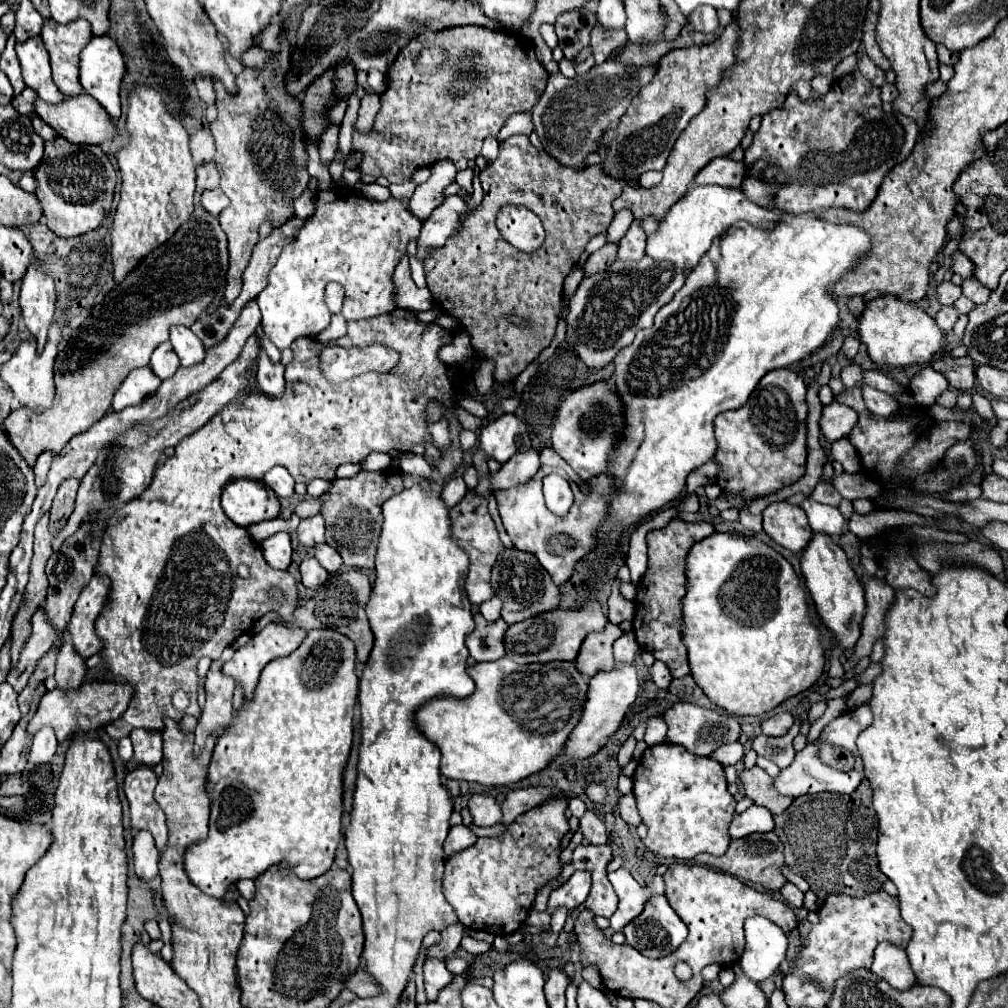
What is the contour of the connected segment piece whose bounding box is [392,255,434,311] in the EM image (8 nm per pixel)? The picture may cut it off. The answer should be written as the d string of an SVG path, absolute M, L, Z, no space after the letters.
M404 255L392 275L394 283L394 301L396 307L400 309L410 309L410 311L428 311L434 307L432 295L428 289L418 289L416 283L410 277L410 263L408 255Z

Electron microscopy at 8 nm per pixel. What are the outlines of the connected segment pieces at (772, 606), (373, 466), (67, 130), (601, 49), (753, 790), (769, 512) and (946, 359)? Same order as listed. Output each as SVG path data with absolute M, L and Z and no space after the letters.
M712 533L710 537L702 539L700 543L696 543L690 549L688 559L686 559L686 577L688 577L688 593L682 599L682 613L684 613L682 639L684 639L684 645L688 649L688 661L690 661L692 677L702 687L702 691L712 699L712 703L716 703L716 705L720 705L726 711L736 713L736 715L760 715L764 711L778 707L782 701L810 689L820 679L820 675L824 673L824 665L826 665L824 647L820 641L820 631L812 623L806 593L800 585L800 579L798 579L794 567L778 551L774 551L766 543L758 541L756 537L744 537L744 535L736 535L736 533Z
M370 453L364 461L362 461L362 469L366 471L384 471L390 467L390 455L388 453Z
M86 93L66 97L60 105L48 105L42 99L38 99L34 103L34 113L42 121L46 121L60 137L64 137L64 139L68 139L70 143L76 143L76 145L84 145L84 143L102 145L104 141L112 141L114 135L116 135L116 129L108 121L106 109L94 97L88 97Z
M594 27L590 35L590 47L596 59L596 65L602 65L604 61L608 61L610 55L616 49L620 49L626 41L628 41L626 31L600 31L600 27Z
M752 767L752 769L744 769L740 773L740 781L742 787L746 791L746 795L756 803L766 807L772 815L782 813L784 809L788 809L788 805L794 801L792 797L784 797L776 791L774 787L774 779L762 769L762 767Z
M788 501L770 503L762 511L764 531L782 547L800 553L812 539L812 529L808 525L806 513L802 507Z
M944 355L944 357L936 359L932 363L932 367L938 373L942 373L950 381L950 385L958 391L970 391L976 383L976 375L974 375L976 365L972 363L972 359L968 355L962 359L954 359L950 355Z

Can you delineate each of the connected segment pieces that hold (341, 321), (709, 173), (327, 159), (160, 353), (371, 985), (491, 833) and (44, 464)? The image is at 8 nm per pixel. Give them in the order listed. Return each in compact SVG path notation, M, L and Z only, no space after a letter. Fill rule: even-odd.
M332 315L332 323L328 329L324 329L324 333L318 333L316 339L322 341L322 343L328 343L328 341L334 341L338 337L344 337L348 331L348 325L346 325L346 319L344 315Z
M728 157L712 159L708 167L704 167L696 177L694 185L722 185L722 187L740 187L740 179L744 179L744 165L736 163Z
M332 127L332 131L324 133L324 143L320 147L320 157L322 157L324 165L332 163L332 155L336 149L338 149L338 129Z
M170 341L162 343L154 353L152 353L152 359L150 359L150 369L160 377L160 379L168 379L176 373L176 369L180 367L178 363L178 355L174 353Z
M358 969L358 971L356 971L356 975L352 975L352 977L348 979L346 989L354 991L354 993L356 993L358 997L362 997L362 999L376 997L376 995L380 995L380 993L382 993L382 987L378 985L378 981L376 981L372 975L364 973L362 969Z
M475 824L469 825L470 829L478 835L478 837L502 837L506 833L506 825L495 825L493 827L478 827Z
M44 451L38 461L36 461L36 467L34 467L34 473L36 473L36 487L42 487L46 483L46 475L50 471L50 463L54 461L54 453L52 451Z

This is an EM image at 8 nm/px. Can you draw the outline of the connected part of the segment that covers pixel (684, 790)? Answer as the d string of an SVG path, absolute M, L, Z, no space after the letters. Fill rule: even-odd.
M648 747L634 773L634 797L638 801L640 817L648 827L648 837L644 839L644 845L650 851L662 857L692 859L700 853L724 855L724 851L728 849L732 841L728 835L728 827L734 817L736 801L728 793L724 767L718 761L688 753L684 747Z

